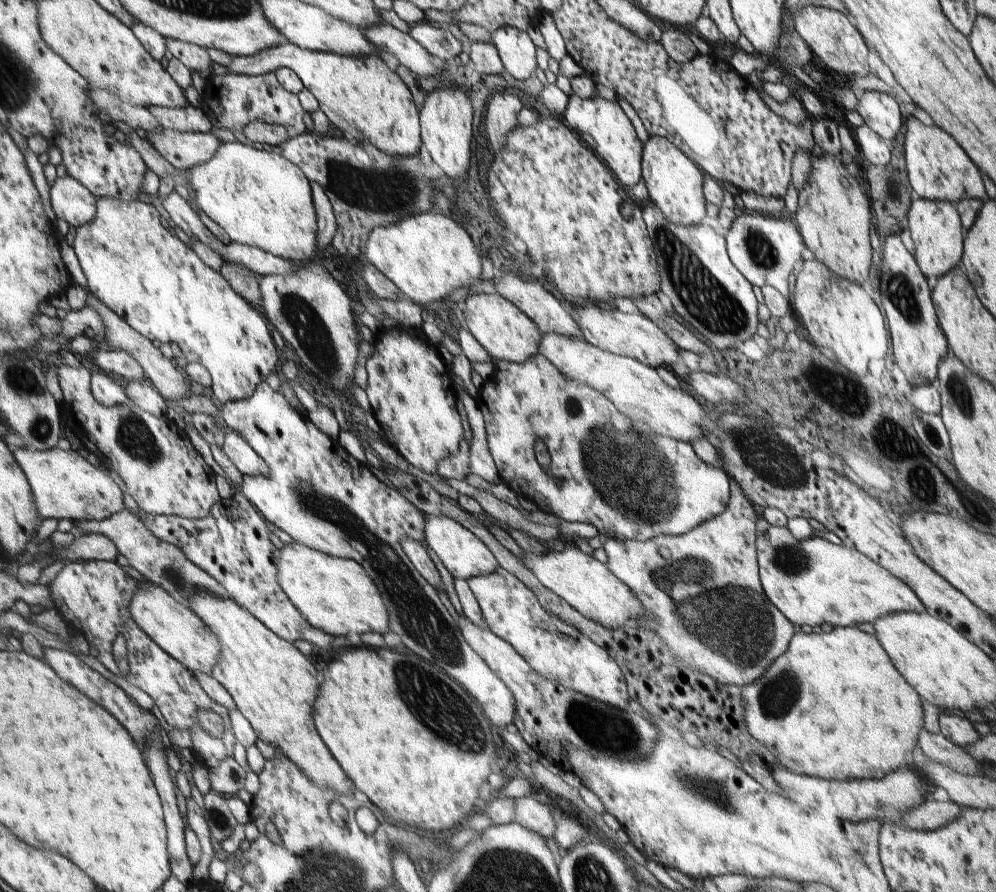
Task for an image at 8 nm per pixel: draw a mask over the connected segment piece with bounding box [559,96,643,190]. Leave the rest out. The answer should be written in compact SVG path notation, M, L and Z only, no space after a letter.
M569 96L565 112L559 116L563 124L611 170L615 180L621 184L621 188L633 188L637 182L641 182L641 152L643 142L637 138L635 128L623 114L623 110L617 106L617 102L603 100L601 96L593 96L589 100L583 100L579 96Z

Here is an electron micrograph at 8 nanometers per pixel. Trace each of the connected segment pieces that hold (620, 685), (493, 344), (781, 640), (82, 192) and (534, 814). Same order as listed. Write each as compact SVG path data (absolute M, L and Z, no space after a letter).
M497 566L489 574L469 578L467 586L479 604L485 626L495 636L511 644L513 650L519 652L519 656L539 676L559 684L561 688L569 688L571 692L627 712L629 696L617 662L601 646L589 640L577 626L551 614L537 600L535 592L527 588L517 576Z
M471 294L461 302L461 310L469 334L489 352L493 362L521 364L539 352L539 328L535 326L535 322L529 320L529 316L525 316L501 294Z
M729 478L731 498L727 508L701 522L687 534L679 536L655 536L645 542L607 538L603 550L607 554L607 570L617 576L635 596L643 608L641 614L631 620L637 628L655 632L675 658L685 658L685 638L681 626L673 626L673 620L681 620L709 650L723 654L729 662L735 662L743 672L743 686L757 680L773 660L787 652L787 644L793 636L793 624L767 600L757 566L755 552L755 512L743 490Z
M55 178L55 182L49 186L49 194L53 214L71 224L71 228L93 220L97 210L95 196L75 178Z
M527 796L513 798L513 802L515 802L515 812L513 812L511 822L531 832L537 832L541 838L547 838L555 832L555 820L547 804L539 804L537 800L527 798Z

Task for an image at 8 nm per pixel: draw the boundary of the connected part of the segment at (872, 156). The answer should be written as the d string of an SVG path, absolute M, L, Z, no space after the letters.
M859 126L855 130L855 142L859 148L859 158L865 158L869 166L885 166L891 160L891 144L877 136L871 128Z

